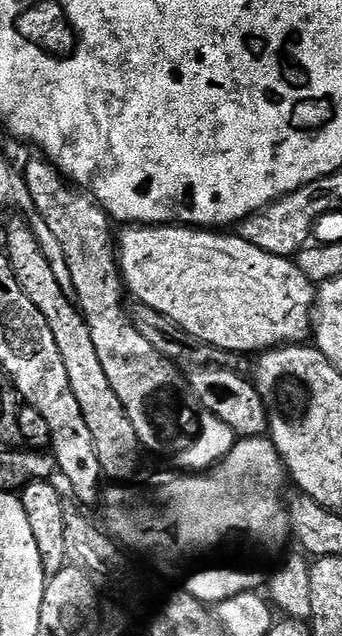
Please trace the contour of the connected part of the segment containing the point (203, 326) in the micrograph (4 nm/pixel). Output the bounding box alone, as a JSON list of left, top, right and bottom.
[118,225,314,355]

